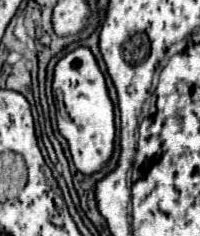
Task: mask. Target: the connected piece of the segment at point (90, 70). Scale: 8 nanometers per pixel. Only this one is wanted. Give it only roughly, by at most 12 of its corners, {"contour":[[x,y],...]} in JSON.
{"contour":[[89,47],[57,63],[61,135],[77,171],[113,157],[115,121]]}

